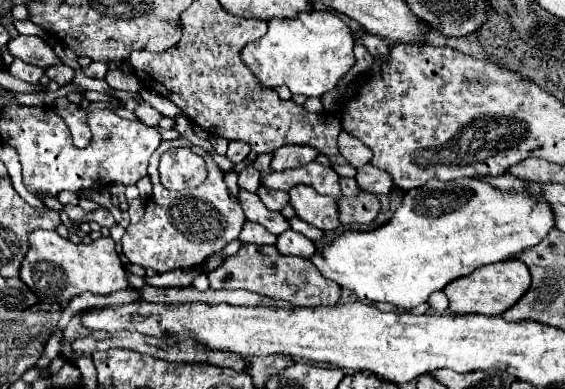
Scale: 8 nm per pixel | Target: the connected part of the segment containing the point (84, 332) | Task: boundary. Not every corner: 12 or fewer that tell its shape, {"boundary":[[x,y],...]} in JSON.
{"boundary":[[78,312],[64,330],[62,356],[72,356],[68,344],[88,336],[90,328],[82,324],[84,312]]}

